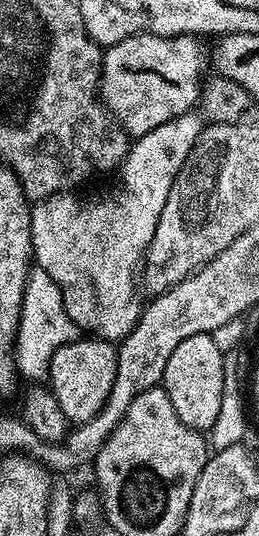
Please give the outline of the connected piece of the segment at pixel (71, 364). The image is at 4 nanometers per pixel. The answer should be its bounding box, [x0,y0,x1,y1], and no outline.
[46,339,118,423]

